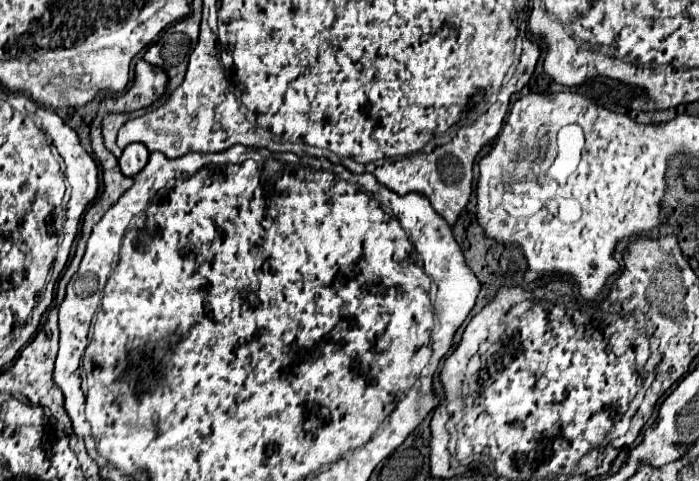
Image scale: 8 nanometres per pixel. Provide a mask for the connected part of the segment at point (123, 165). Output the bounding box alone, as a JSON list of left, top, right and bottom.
[119,144,149,176]

